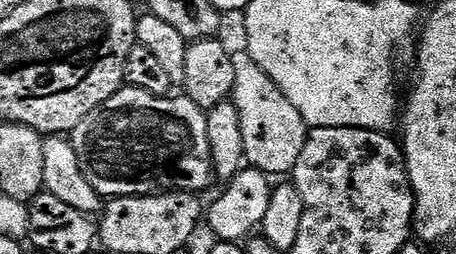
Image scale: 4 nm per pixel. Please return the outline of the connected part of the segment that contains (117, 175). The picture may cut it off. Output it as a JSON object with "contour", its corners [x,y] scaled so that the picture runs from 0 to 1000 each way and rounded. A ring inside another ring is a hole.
{"contour":[[[268,343],[232,406],[206,421],[171,500],[154,528],[162,610],[180,657],[180,689],[215,752],[221,780],[331,776],[336,760],[384,752],[388,760],[445,764],[445,744],[469,713],[465,677],[465,583],[452,547],[452,445],[401,374],[349,382],[287,343]]]}

